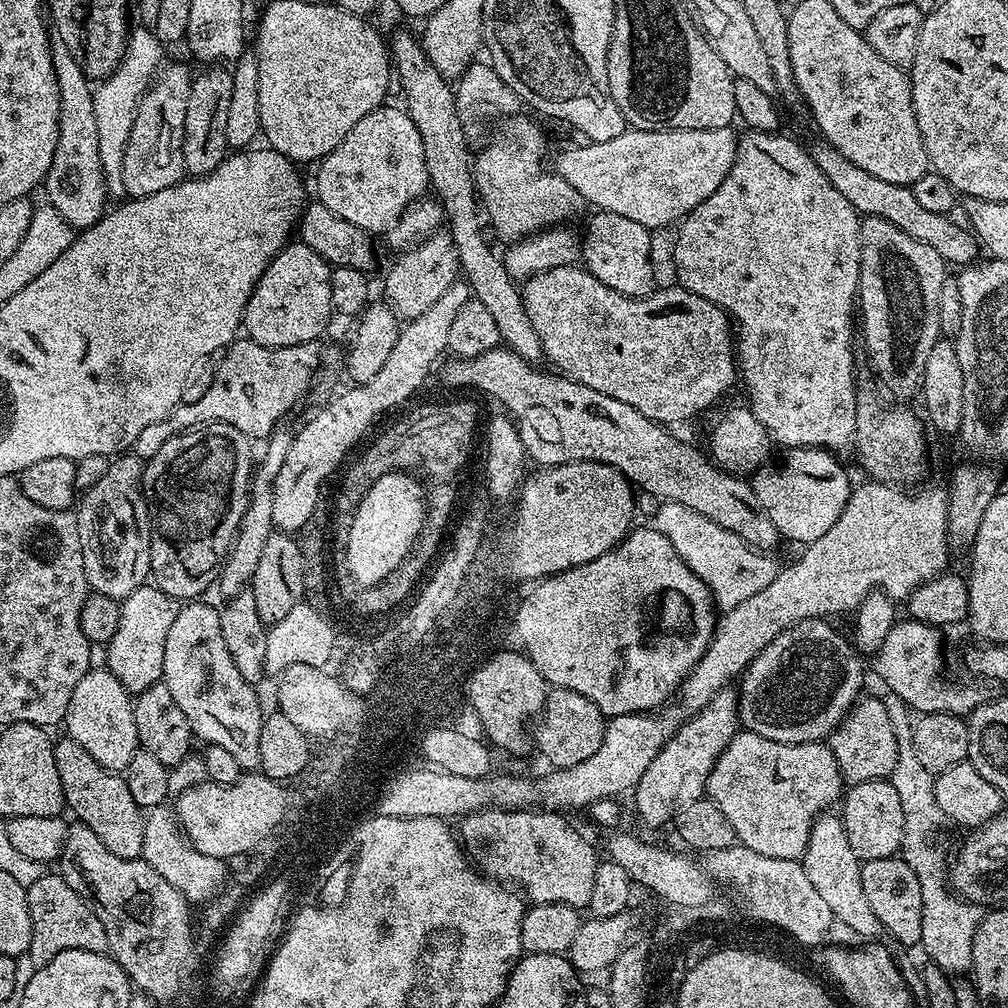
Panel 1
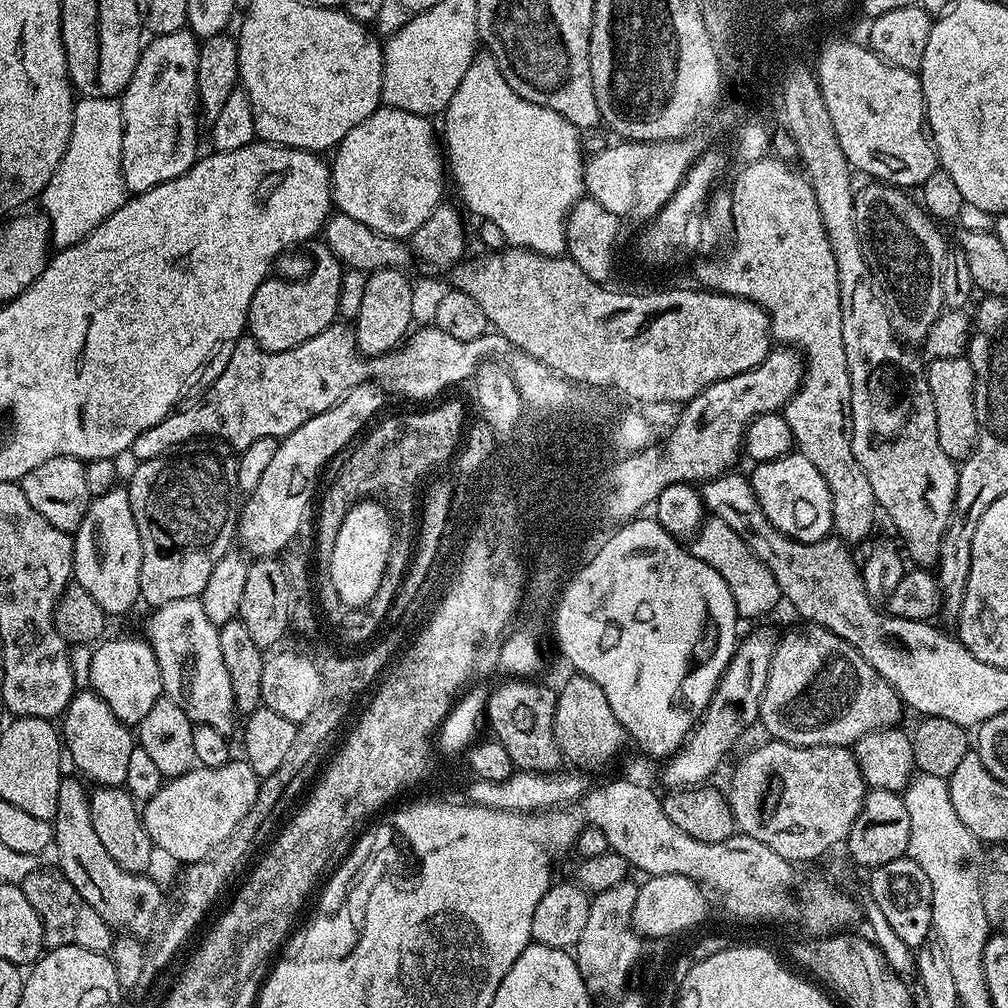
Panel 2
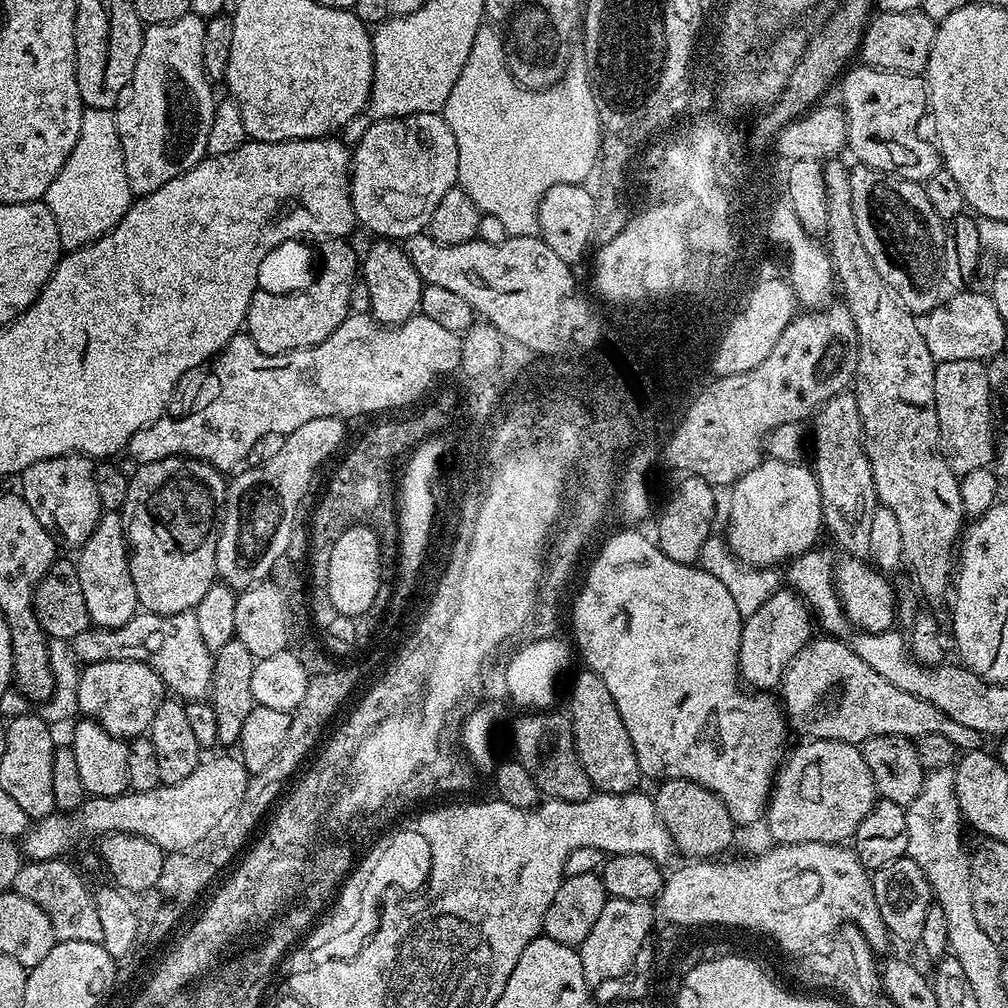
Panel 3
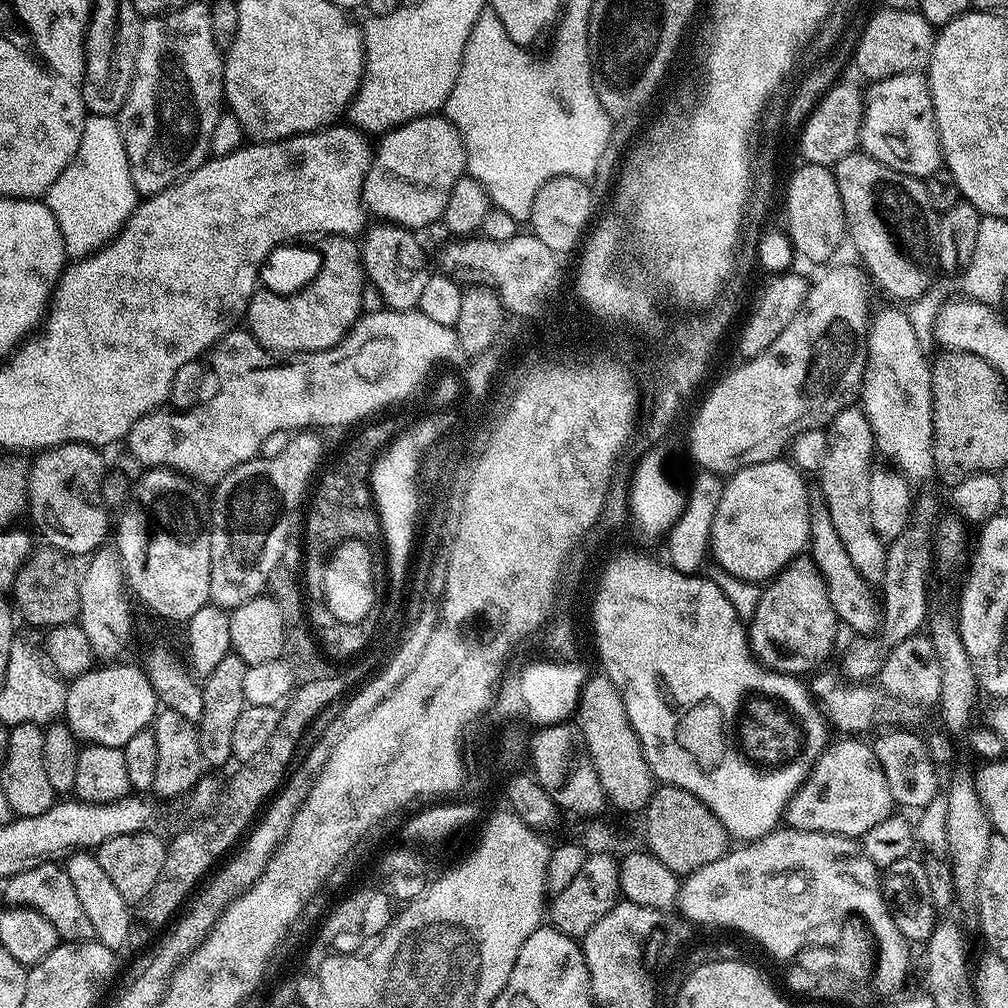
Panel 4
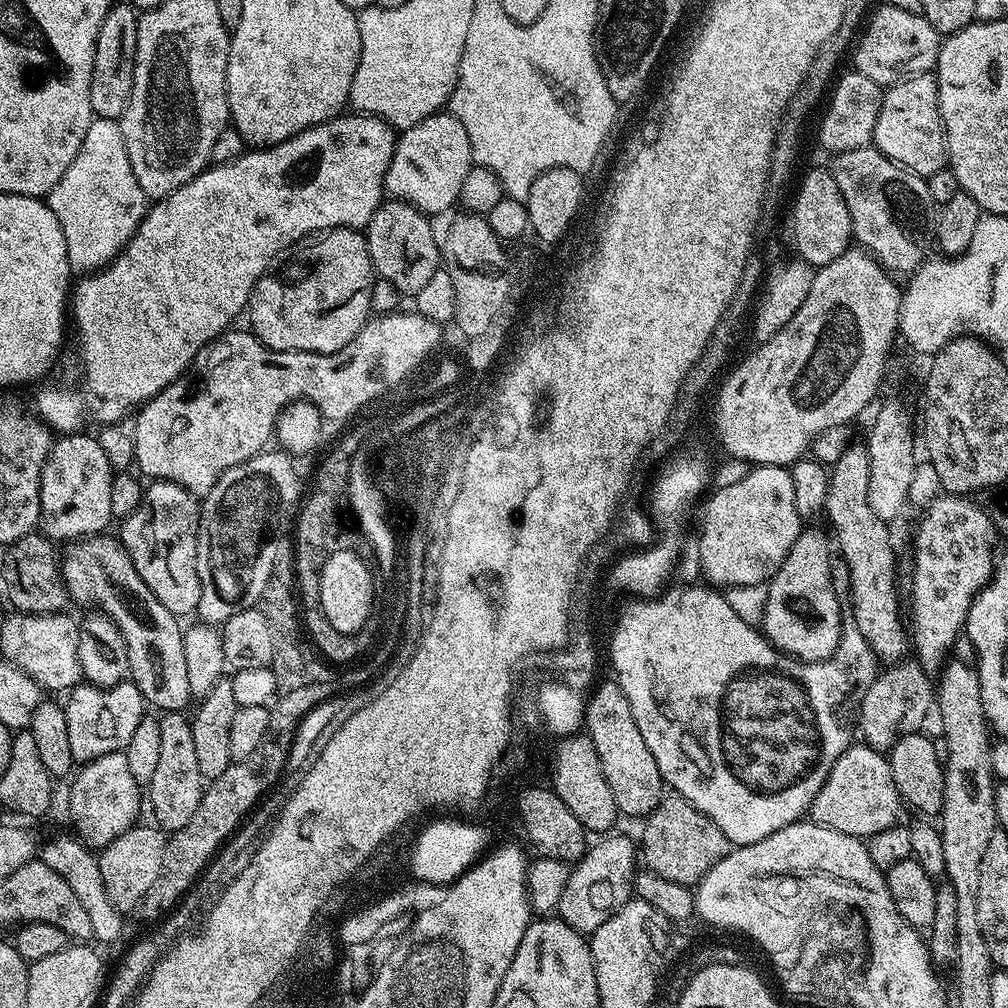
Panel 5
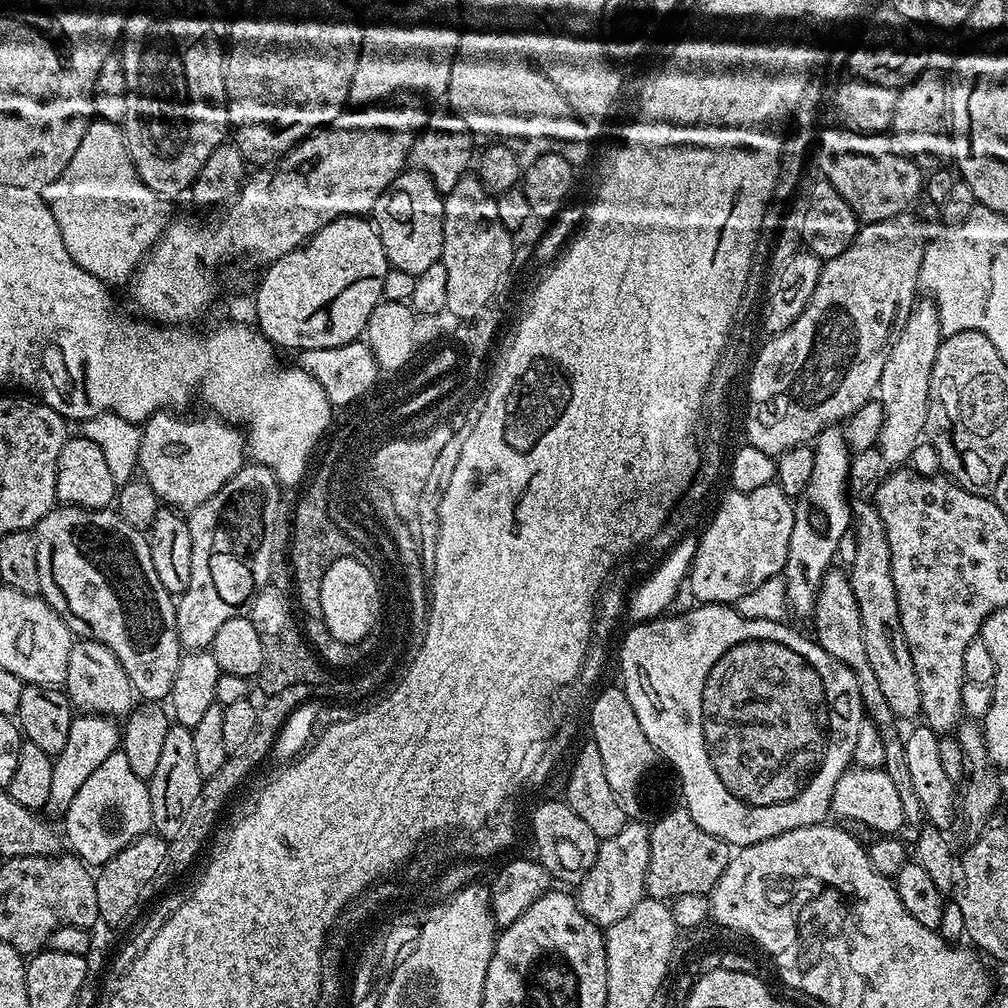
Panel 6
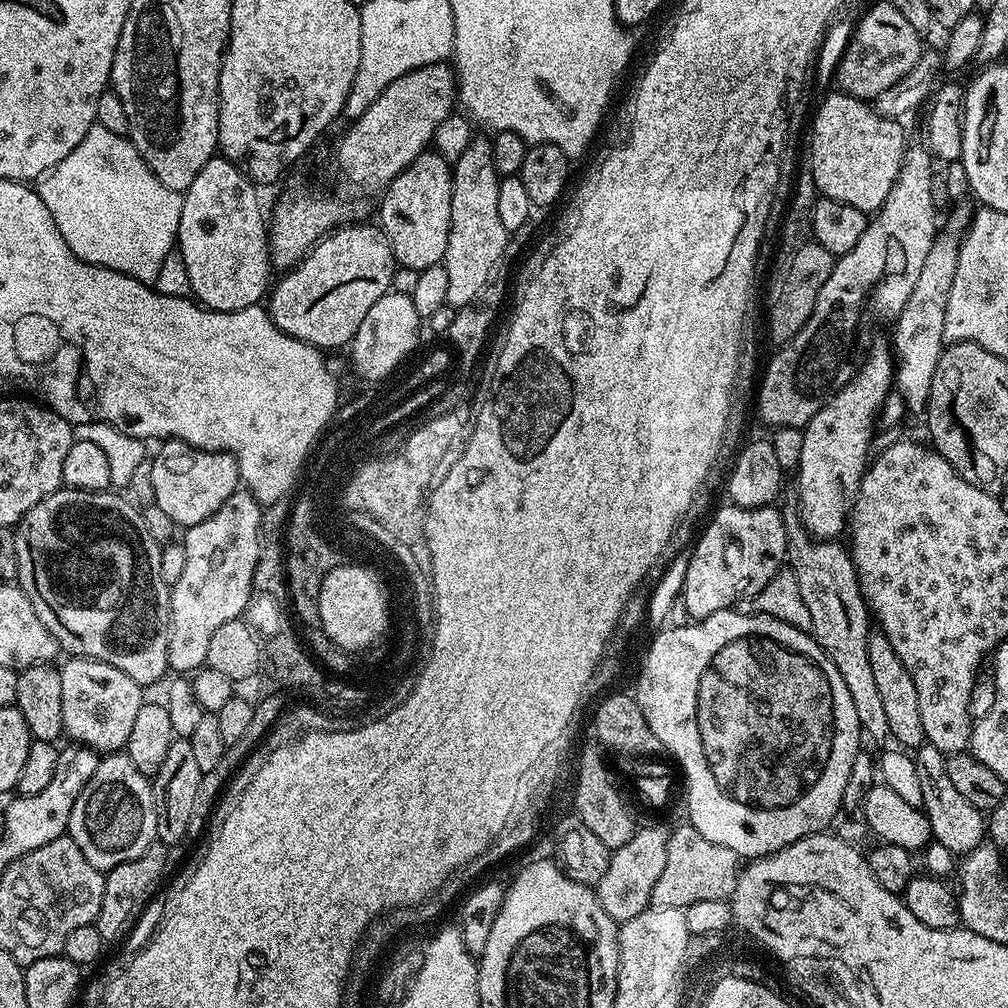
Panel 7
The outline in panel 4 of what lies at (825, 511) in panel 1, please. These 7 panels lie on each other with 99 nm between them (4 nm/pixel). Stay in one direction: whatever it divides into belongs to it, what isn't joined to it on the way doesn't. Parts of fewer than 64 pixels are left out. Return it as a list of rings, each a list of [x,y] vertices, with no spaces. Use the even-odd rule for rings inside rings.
[[[784,458],[731,473],[712,515],[710,552],[715,563],[743,580],[768,582],[801,555],[810,544],[812,513],[804,479],[805,473]]]

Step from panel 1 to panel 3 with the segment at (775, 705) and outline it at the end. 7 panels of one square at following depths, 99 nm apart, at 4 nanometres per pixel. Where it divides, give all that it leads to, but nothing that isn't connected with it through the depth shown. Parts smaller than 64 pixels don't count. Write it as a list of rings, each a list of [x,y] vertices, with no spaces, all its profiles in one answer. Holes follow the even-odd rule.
[[[813,638],[790,662],[784,679],[778,685],[784,715],[791,727],[805,732],[814,740],[841,740],[847,744],[863,746],[875,736],[907,736],[942,734],[950,738],[961,753],[974,752],[981,747],[982,734],[954,722],[938,706],[906,694],[894,682],[886,682],[878,670],[874,670],[847,643],[840,638]]]

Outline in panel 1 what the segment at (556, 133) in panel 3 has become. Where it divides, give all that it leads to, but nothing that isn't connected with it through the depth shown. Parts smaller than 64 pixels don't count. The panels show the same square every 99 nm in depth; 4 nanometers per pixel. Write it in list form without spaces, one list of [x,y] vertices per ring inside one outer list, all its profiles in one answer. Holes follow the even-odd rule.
[[[509,115],[501,119],[492,141],[474,156],[474,179],[487,223],[494,226],[501,241],[515,242],[563,225],[586,208],[585,200],[555,171],[544,169],[548,140],[531,120],[531,115]]]

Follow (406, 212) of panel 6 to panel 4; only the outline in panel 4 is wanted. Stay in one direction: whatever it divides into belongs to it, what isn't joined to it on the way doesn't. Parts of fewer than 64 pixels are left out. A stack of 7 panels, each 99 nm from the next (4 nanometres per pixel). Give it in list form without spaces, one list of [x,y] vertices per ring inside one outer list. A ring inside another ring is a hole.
[[[380,222],[375,226],[377,228],[369,227],[362,236],[364,275],[367,283],[376,287],[391,311],[413,311],[419,305],[422,289],[430,275],[420,244],[416,241],[417,233],[387,222]]]

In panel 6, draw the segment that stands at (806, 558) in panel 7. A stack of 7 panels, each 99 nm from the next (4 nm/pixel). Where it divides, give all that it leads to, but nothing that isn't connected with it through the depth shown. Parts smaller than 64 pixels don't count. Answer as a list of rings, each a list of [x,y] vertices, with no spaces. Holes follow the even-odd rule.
[[[836,566],[829,568],[820,583],[820,589],[816,595],[816,609],[812,611],[811,615],[814,621],[816,620],[814,639],[822,646],[822,650],[826,650],[826,654],[830,654],[830,658],[845,664],[858,678],[858,690],[864,703],[867,719],[875,724],[884,740],[883,770],[897,789],[905,823],[916,830],[923,827],[926,821],[921,803],[914,792],[914,785],[911,783],[903,739],[899,735],[896,736],[894,728],[897,723],[896,715],[890,710],[890,705],[886,703],[886,694],[882,694],[882,690],[878,686],[878,678],[874,678],[874,669],[870,666],[870,658],[866,658],[866,642],[862,642],[862,614],[858,614],[858,598],[854,598],[849,573],[847,571],[839,572],[838,568]]]

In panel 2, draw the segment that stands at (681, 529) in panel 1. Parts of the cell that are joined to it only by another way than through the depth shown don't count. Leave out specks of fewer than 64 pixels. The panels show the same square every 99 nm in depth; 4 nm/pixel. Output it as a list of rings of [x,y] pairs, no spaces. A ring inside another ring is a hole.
[[[715,518],[705,519],[691,537],[690,550],[698,558],[702,558],[706,566],[714,566],[714,570],[722,574],[726,586],[730,586],[737,617],[760,616],[763,612],[770,611],[776,603],[781,603],[780,587],[774,574],[770,574],[764,563],[748,549],[746,542],[742,542],[742,538],[738,538],[738,534],[734,534],[734,530],[726,526],[726,522]]]

